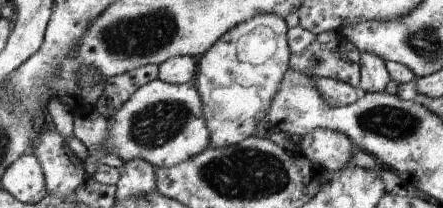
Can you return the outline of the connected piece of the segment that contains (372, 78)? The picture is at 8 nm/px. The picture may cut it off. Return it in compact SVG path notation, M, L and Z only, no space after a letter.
M367 52L361 55L361 85L362 94L386 92L392 79L388 72L386 61L378 55Z

